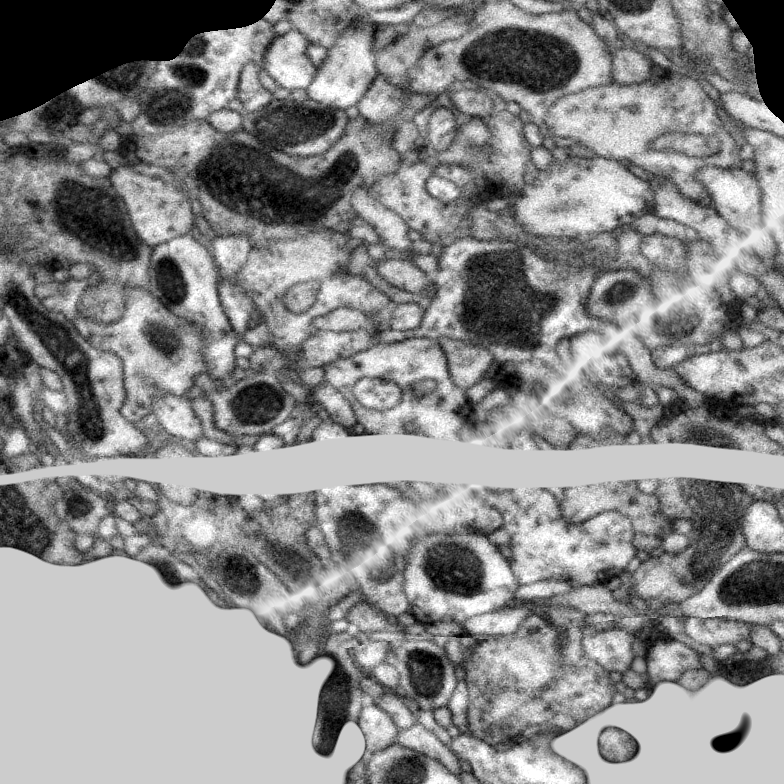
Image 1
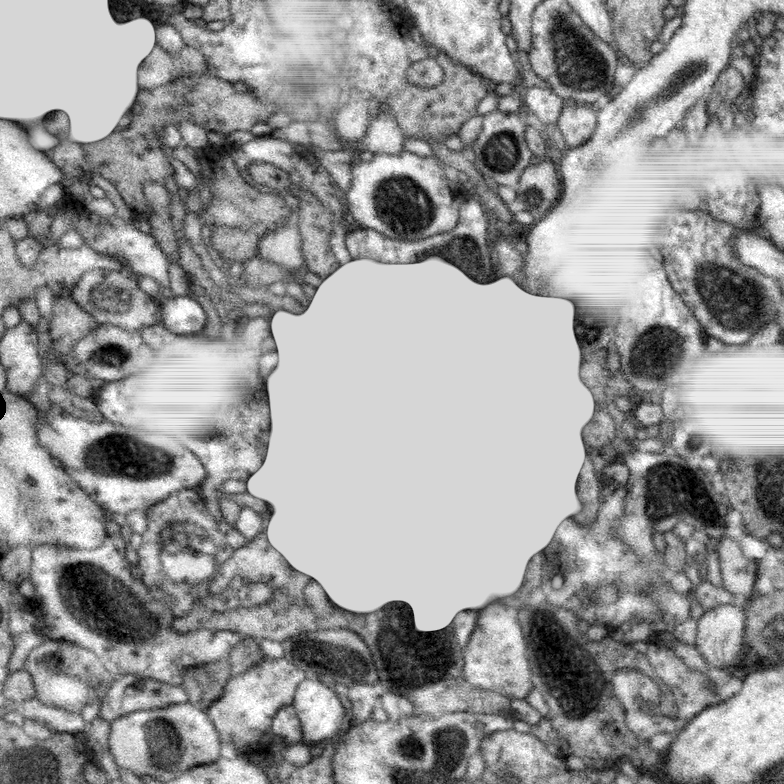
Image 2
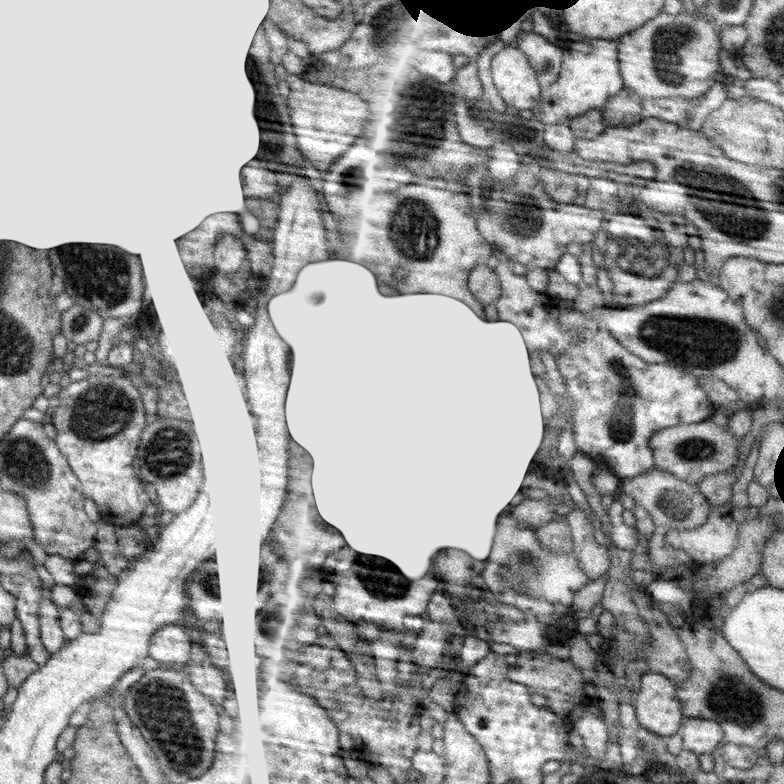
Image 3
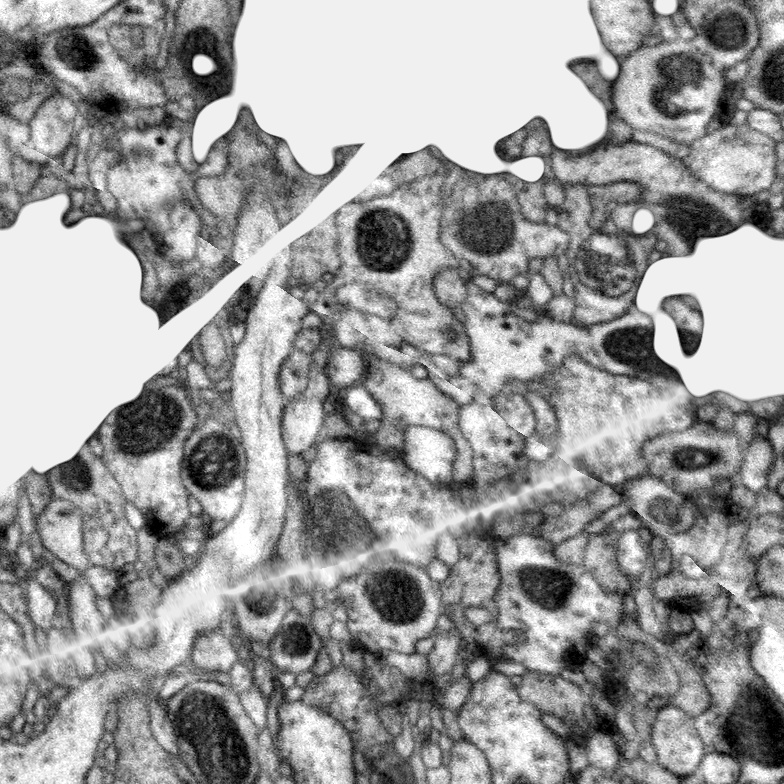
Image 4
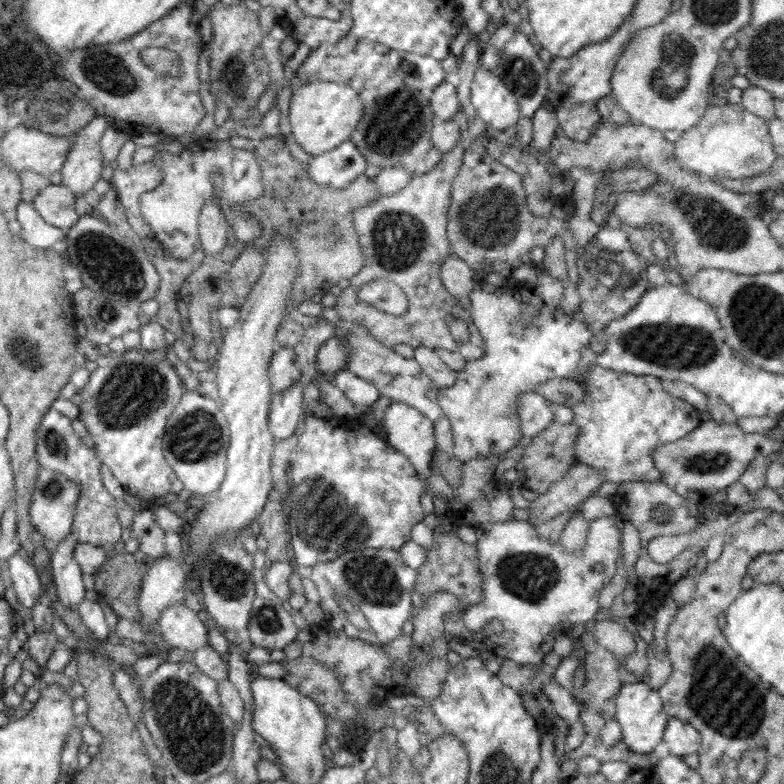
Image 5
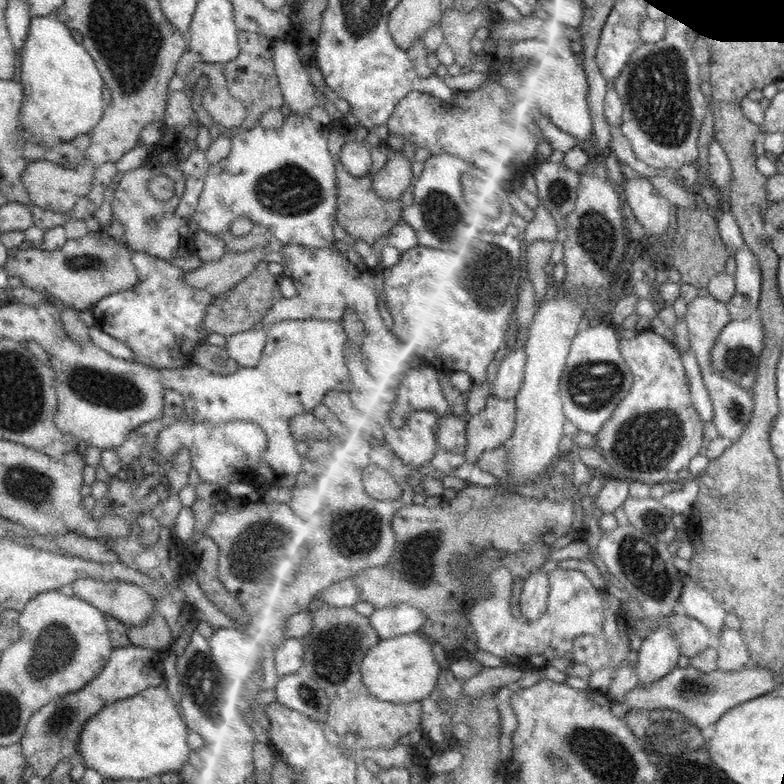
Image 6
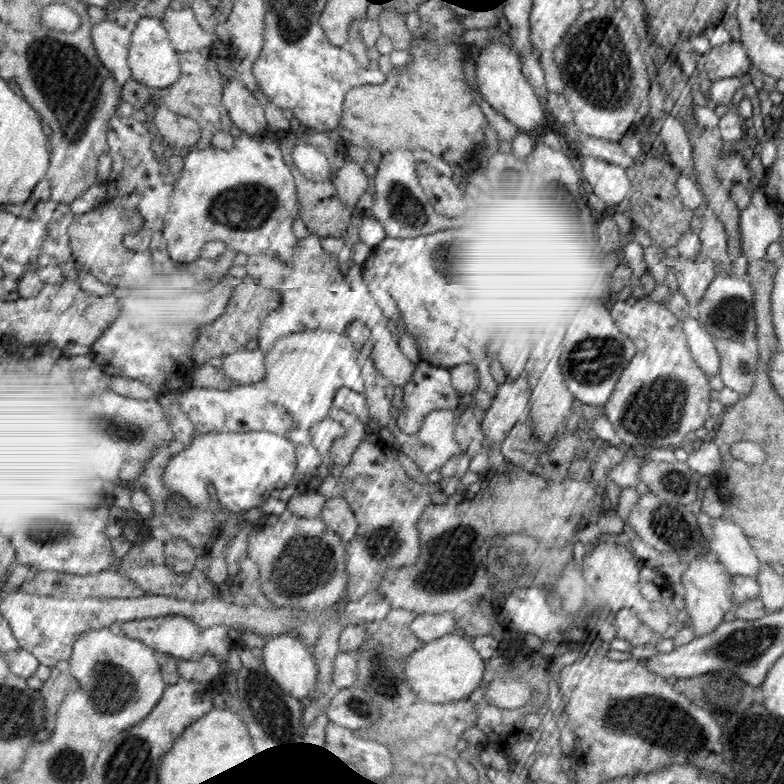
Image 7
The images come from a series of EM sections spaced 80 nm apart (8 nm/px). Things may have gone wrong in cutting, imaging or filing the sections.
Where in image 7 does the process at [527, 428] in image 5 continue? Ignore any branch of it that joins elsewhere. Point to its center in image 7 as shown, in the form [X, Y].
[244, 367]

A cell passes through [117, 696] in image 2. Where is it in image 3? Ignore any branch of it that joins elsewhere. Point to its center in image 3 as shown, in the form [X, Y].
[688, 114]

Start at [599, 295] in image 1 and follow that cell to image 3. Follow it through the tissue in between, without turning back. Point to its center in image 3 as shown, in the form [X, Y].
[691, 452]

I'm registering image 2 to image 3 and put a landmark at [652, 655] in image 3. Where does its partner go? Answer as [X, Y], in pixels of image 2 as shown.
[123, 145]

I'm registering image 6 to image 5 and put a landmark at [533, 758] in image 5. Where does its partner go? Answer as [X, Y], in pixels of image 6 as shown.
[326, 11]

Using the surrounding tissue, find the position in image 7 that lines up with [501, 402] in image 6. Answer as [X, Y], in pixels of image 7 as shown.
[508, 390]

